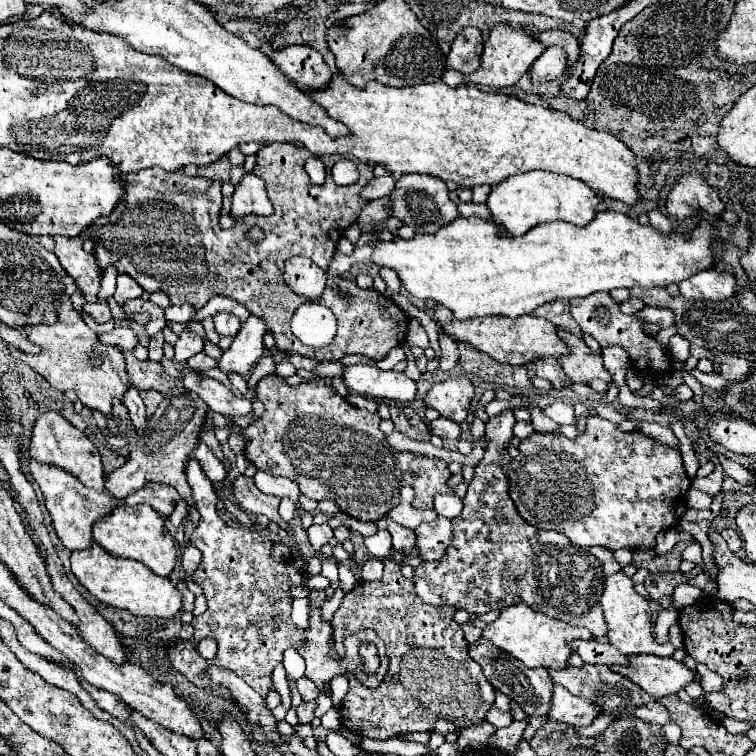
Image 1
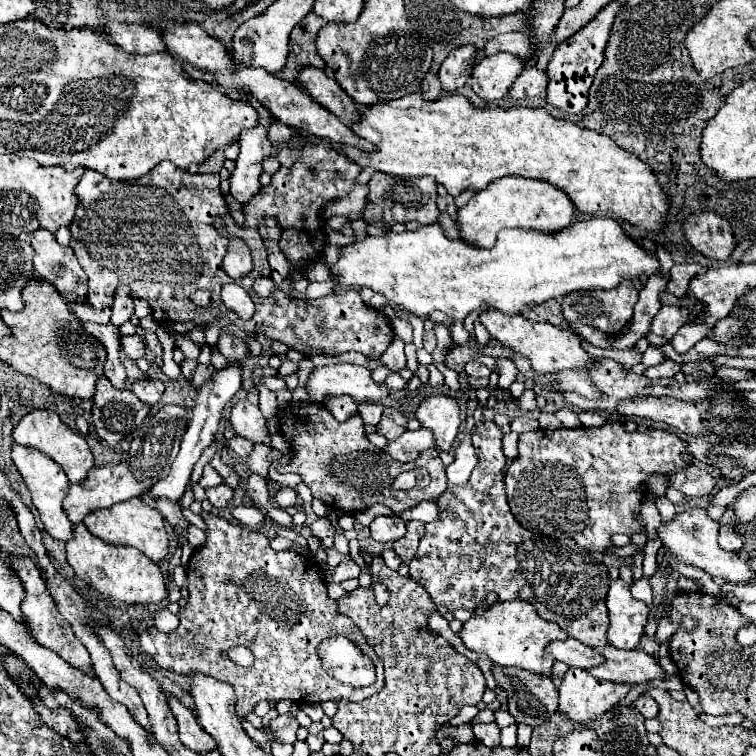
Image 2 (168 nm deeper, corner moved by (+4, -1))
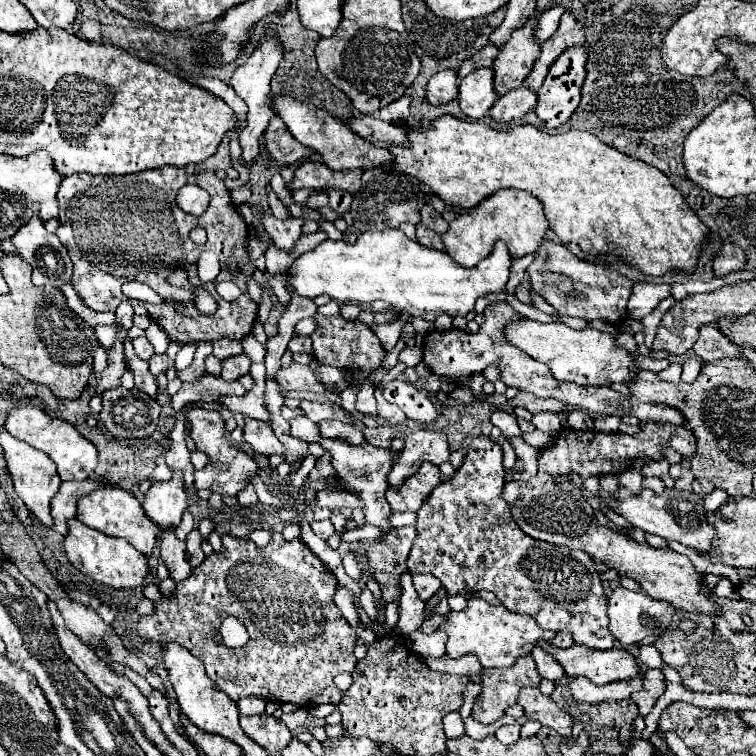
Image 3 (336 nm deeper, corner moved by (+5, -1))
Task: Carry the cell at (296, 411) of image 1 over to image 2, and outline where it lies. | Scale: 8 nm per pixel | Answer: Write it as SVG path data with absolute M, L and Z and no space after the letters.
M290 402L280 412L280 434L290 442L290 462L278 466L278 472L296 472L312 490L312 496L338 512L356 514L374 504L384 504L396 514L414 508L424 500L438 500L448 488L446 468L436 448L428 448L418 456L414 466L426 468L430 474L430 488L392 490L394 478L406 470L406 464L394 462L384 450L372 446L364 432L364 422L358 414L338 422L324 404L294 404Z

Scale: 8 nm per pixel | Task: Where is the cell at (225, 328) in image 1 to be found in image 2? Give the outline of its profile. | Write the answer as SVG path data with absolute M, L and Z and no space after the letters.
M220 334L218 350L224 354L226 360L244 360L248 354L246 344L234 334Z

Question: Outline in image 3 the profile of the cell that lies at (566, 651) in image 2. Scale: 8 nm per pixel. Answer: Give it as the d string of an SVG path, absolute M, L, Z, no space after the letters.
M535 648L531 652L531 656L535 660L535 666L537 666L537 672L541 678L553 680L553 682L559 682L565 678L565 672L561 672L561 664L551 660L551 656L545 656L545 652L541 652L541 648Z

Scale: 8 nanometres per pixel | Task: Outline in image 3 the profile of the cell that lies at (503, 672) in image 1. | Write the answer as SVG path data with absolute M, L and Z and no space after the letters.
M521 688L519 694L519 704L525 710L525 716L529 720L537 720L547 728L553 728L557 734L571 738L571 728L573 728L573 718L567 710L559 708L553 698L543 696L539 688Z

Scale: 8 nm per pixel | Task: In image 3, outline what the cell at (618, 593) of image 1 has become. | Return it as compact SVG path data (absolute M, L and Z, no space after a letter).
M617 586L615 592L609 596L609 608L607 608L609 630L615 636L615 640L619 640L623 646L639 644L647 636L661 636L673 622L675 610L677 608L665 600L655 600L655 598L645 596L645 592L631 592Z

